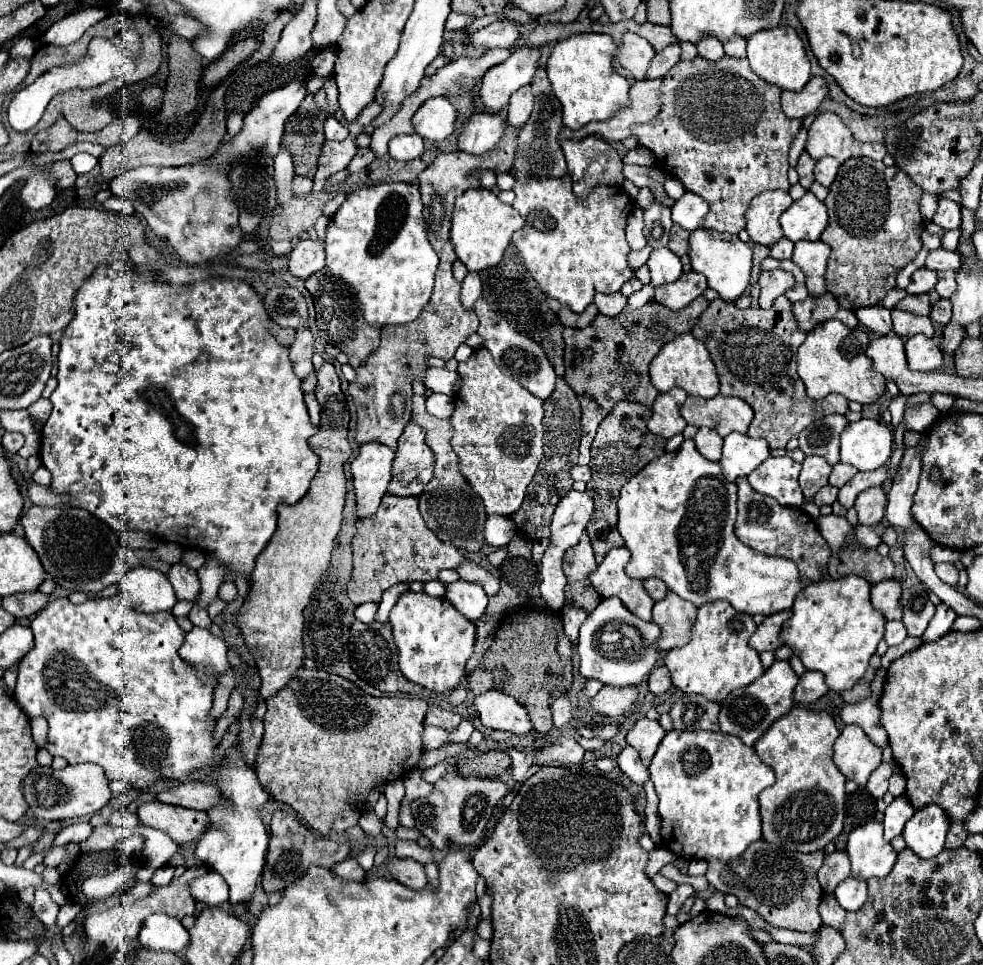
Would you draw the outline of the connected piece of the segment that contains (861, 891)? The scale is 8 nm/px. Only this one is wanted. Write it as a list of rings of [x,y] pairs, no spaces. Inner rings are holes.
[[[849,876],[835,888],[837,902],[847,910],[859,910],[867,900],[867,882]]]

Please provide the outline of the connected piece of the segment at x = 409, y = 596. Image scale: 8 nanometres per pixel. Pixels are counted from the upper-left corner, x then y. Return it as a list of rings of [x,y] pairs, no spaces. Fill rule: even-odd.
[[[405,592],[393,606],[389,622],[399,650],[399,668],[405,678],[433,692],[445,692],[459,686],[477,638],[477,628],[471,620],[459,614],[445,598],[433,598],[425,592]]]

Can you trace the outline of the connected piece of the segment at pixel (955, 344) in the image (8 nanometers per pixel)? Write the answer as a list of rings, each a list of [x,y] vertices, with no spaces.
[[[947,324],[943,328],[943,334],[941,334],[941,350],[945,354],[955,354],[955,350],[959,348],[959,344],[961,344],[963,338],[965,338],[965,328]]]

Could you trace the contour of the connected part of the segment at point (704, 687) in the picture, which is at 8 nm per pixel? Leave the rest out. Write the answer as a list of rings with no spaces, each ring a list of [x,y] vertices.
[[[719,600],[699,606],[691,640],[681,648],[669,650],[665,656],[665,666],[671,672],[673,684],[685,694],[701,694],[707,700],[723,702],[731,690],[747,686],[749,682],[759,678],[765,668],[761,668],[759,654],[747,644],[755,628],[757,624],[753,622],[753,616],[737,612],[729,602]]]

